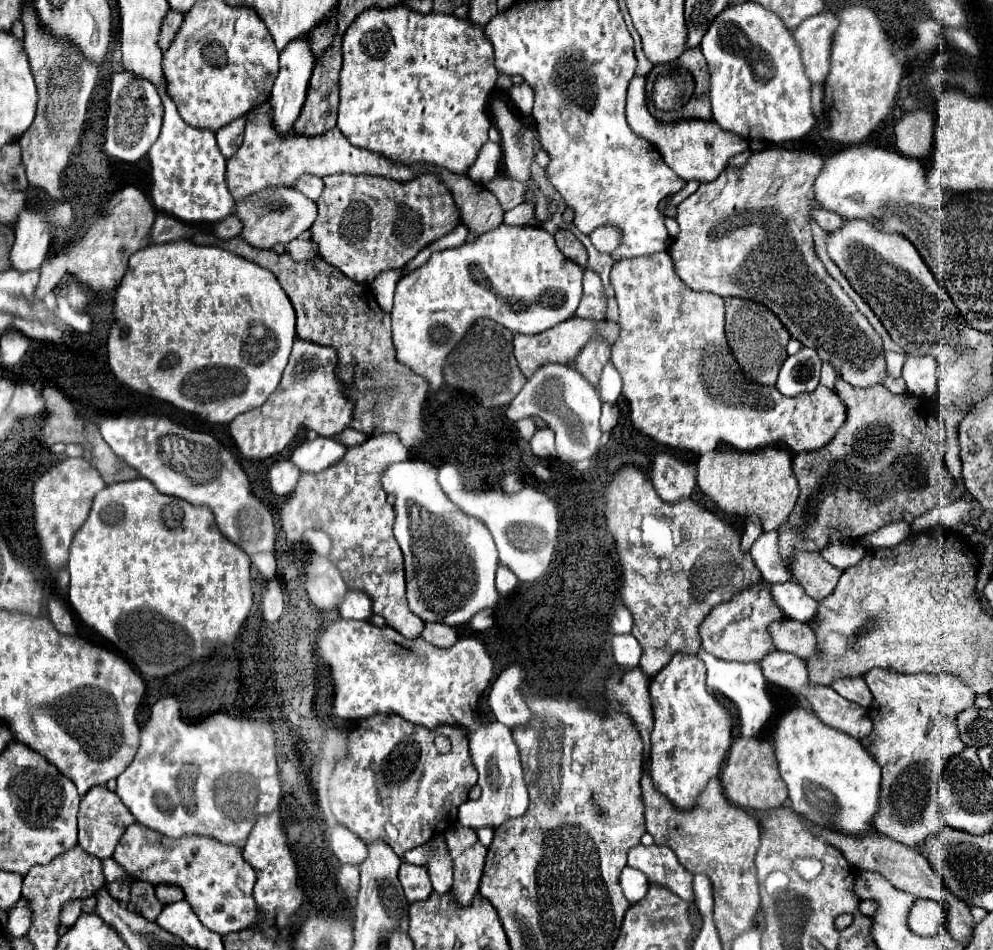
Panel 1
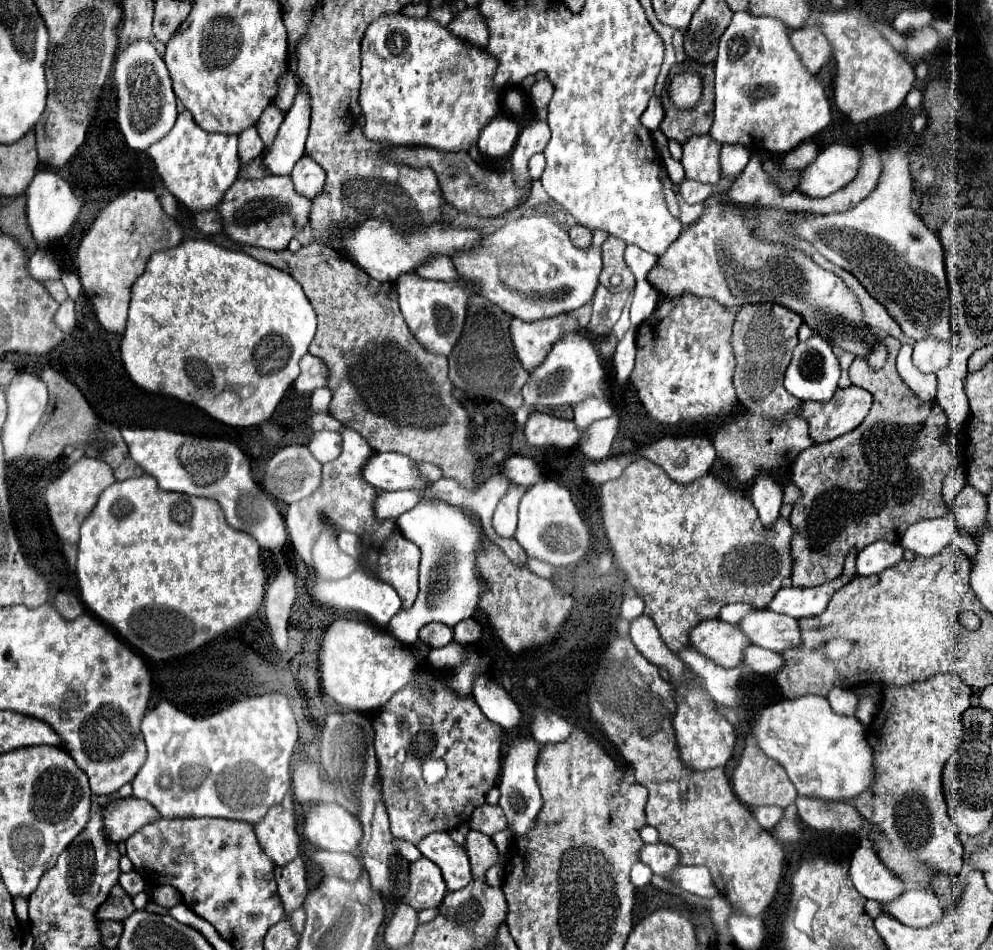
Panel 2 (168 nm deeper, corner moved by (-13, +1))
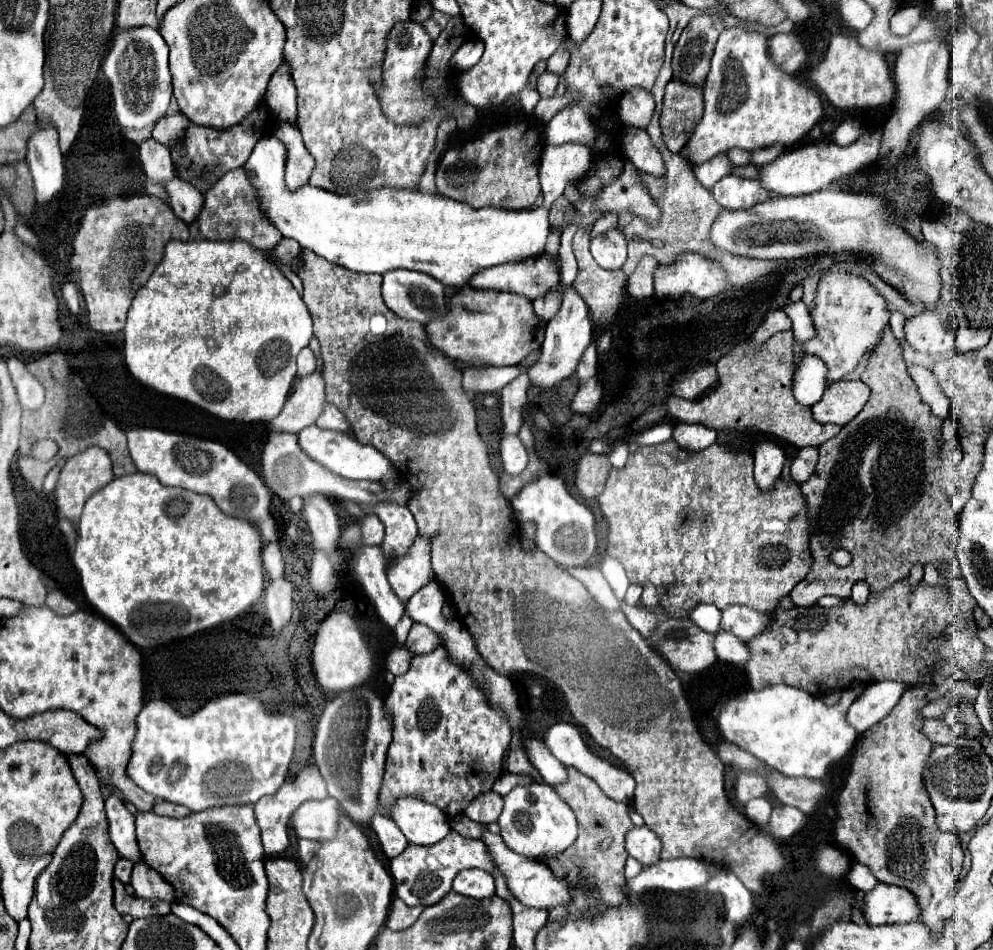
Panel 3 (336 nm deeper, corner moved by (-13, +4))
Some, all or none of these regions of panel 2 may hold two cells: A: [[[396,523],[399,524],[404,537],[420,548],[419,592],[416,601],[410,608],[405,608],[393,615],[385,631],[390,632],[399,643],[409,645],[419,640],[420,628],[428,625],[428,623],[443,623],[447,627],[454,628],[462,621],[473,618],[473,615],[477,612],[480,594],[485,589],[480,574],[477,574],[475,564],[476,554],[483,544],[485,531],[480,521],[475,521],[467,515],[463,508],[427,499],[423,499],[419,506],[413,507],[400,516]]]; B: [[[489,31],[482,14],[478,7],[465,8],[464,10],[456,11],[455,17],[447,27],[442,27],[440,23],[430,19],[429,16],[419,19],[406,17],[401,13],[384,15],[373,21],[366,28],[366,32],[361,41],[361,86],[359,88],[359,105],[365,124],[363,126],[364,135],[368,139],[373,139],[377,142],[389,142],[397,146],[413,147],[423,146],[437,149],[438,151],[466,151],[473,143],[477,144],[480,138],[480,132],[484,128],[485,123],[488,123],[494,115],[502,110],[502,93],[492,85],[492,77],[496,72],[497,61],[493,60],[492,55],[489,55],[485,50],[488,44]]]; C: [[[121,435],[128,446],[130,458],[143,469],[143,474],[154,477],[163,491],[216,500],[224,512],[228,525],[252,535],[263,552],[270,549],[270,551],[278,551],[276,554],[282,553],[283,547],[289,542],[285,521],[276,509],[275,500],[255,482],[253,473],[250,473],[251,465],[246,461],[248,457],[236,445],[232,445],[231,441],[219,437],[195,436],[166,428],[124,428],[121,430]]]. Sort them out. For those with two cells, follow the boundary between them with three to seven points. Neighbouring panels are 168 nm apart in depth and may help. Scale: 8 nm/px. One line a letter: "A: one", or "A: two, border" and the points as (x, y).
A: one
B: two, border (446, 28), (456, 37), (474, 46), (484, 48)
C: one

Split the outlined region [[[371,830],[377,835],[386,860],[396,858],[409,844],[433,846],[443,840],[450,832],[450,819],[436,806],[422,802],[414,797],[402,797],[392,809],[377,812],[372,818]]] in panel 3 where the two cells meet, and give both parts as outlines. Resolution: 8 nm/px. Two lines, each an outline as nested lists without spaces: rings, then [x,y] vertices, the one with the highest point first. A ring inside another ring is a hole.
[[[402,797],[393,805],[392,809],[386,810],[386,814],[393,823],[397,824],[406,836],[409,844],[417,846],[433,846],[443,840],[450,832],[450,819],[436,806],[422,802],[414,797]]]
[[[377,812],[370,823],[371,830],[377,835],[386,860],[396,858],[409,846],[408,840],[402,830],[400,830],[400,827],[393,823],[386,812]]]

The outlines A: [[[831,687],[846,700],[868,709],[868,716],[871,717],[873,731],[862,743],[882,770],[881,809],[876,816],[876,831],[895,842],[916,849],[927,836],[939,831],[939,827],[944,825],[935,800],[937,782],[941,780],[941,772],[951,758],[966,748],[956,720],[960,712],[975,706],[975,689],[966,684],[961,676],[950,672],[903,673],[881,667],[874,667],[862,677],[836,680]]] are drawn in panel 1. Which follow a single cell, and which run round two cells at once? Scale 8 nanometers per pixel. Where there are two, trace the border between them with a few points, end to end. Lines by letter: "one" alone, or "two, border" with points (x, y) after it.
A: two, border (862, 676), (872, 696), (868, 709)

